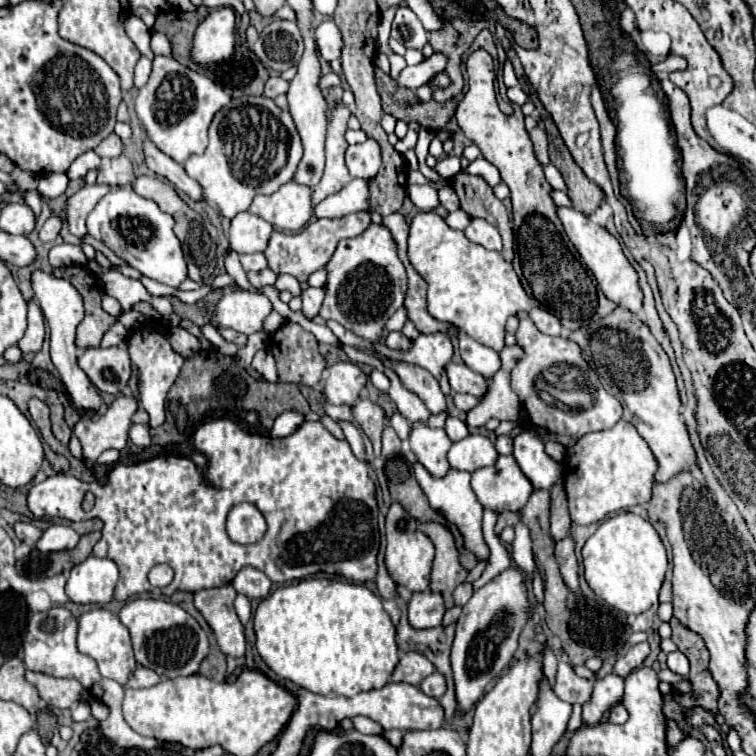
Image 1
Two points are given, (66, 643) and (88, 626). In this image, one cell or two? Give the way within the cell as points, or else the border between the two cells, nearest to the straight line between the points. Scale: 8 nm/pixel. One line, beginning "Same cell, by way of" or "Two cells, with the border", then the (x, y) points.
Two cells, with the border (79, 619), (77, 631), (78, 650), (82, 654), (90, 656), (96, 662), (102, 676), (111, 678), (124, 687)

